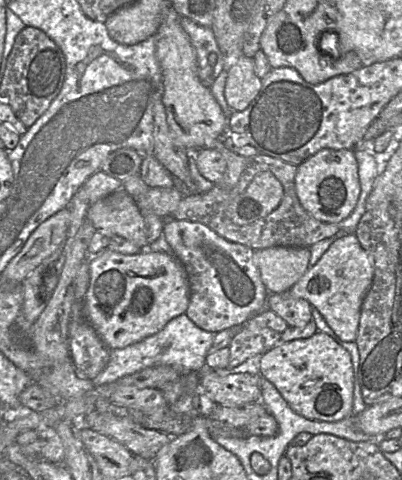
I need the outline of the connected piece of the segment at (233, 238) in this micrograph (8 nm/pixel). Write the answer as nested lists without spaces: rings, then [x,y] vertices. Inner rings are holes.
[[[221,138],[215,139],[205,148],[216,149],[222,154],[227,163],[225,175],[220,182],[214,184],[210,191],[183,197],[171,216],[177,221],[183,220],[204,224],[227,241],[242,244],[253,250],[274,246],[310,247],[319,241],[332,237],[340,229],[345,230],[346,235],[354,234],[361,217],[367,210],[366,200],[372,190],[374,180],[380,173],[379,156],[373,155],[369,150],[354,150],[360,184],[356,206],[351,214],[341,222],[325,223],[313,218],[300,204],[295,190],[297,166],[294,164],[259,153],[251,157],[239,156],[227,149]]]

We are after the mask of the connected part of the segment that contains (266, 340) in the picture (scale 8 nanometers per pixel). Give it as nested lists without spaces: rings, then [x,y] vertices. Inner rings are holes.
[[[243,327],[229,345],[229,365],[234,369],[246,360],[261,356],[281,342],[281,333],[268,327]]]

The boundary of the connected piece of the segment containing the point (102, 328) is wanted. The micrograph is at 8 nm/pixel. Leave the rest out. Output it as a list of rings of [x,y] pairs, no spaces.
[[[105,250],[100,254],[91,257],[89,259],[89,273],[90,280],[87,292],[84,297],[84,314],[87,320],[95,329],[98,336],[106,344],[110,350],[120,349],[127,347],[131,344],[137,343],[153,334],[156,334],[173,318],[184,314],[189,305],[189,282],[187,273],[181,264],[181,262],[174,256],[165,253],[157,253],[146,250],[142,250],[140,253],[135,255],[123,255],[114,251]]]

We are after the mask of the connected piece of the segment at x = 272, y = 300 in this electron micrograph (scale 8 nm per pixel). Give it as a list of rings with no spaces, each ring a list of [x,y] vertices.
[[[290,290],[283,293],[270,293],[267,307],[292,327],[303,327],[312,319],[312,306],[302,298],[291,295]]]

